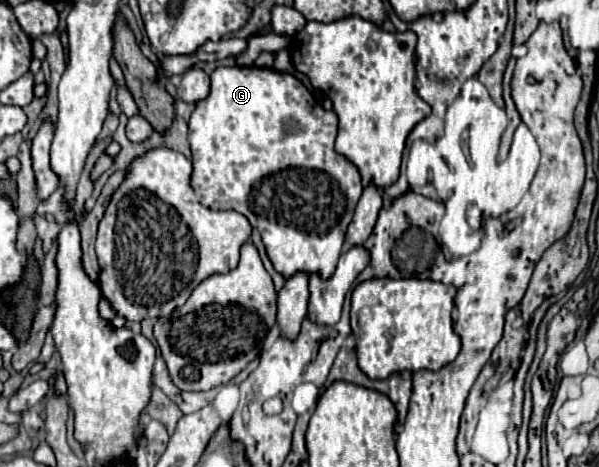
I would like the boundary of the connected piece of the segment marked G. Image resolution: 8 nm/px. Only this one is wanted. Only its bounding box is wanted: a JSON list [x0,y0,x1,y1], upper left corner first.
[189,67,363,279]

